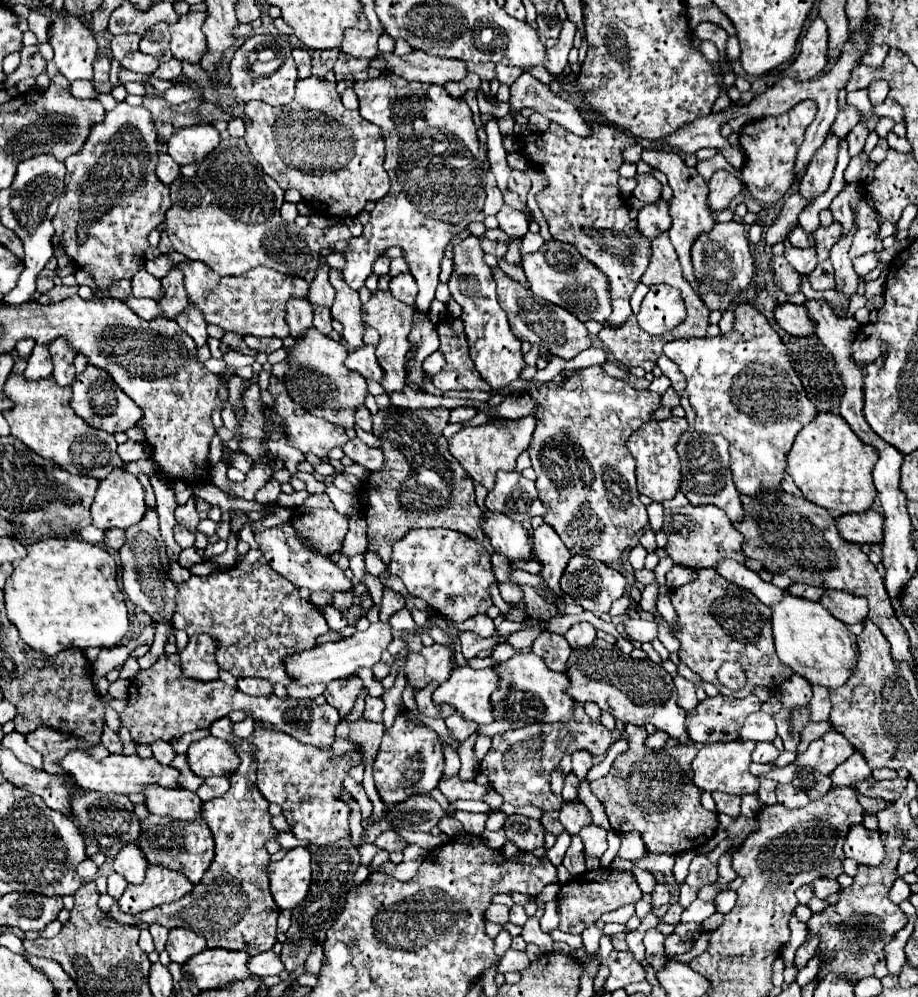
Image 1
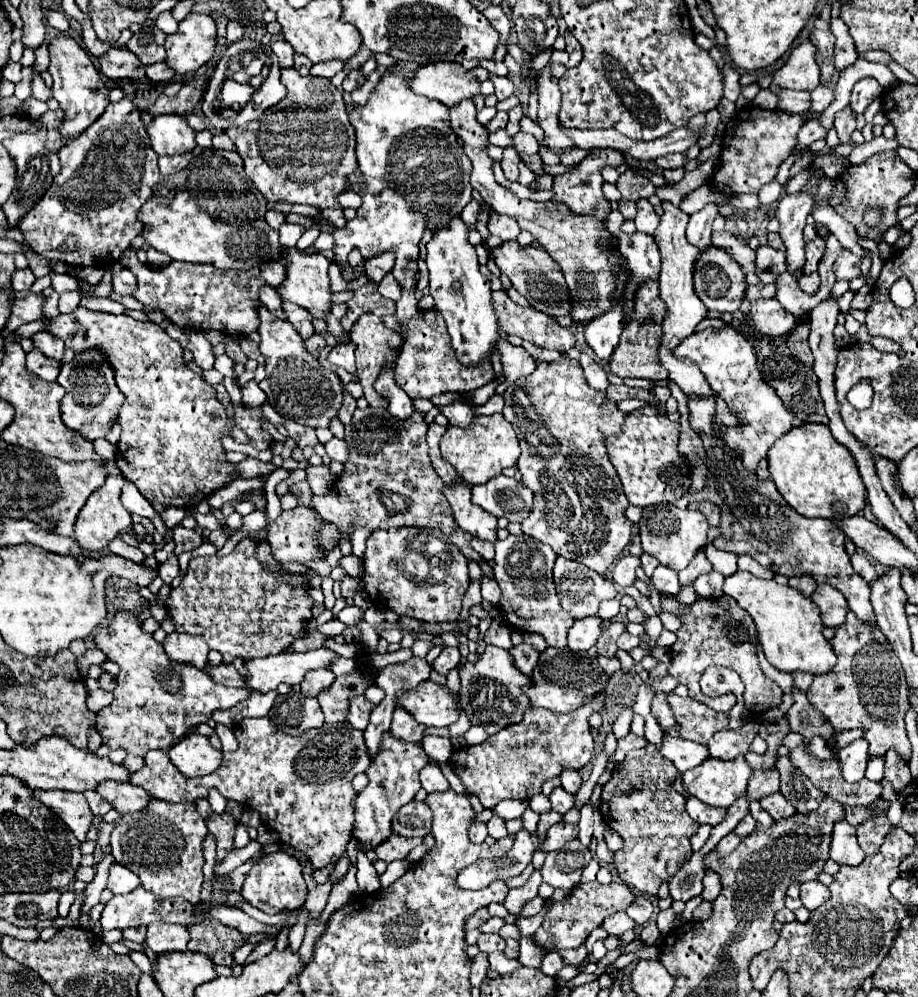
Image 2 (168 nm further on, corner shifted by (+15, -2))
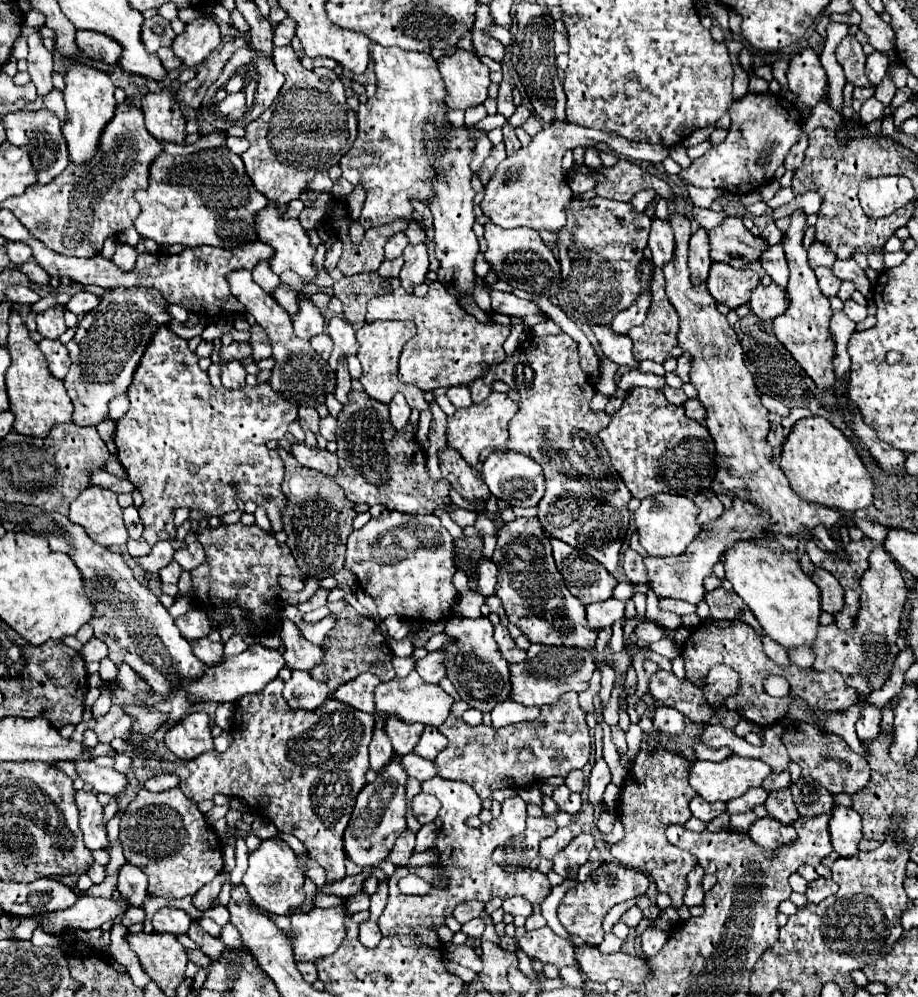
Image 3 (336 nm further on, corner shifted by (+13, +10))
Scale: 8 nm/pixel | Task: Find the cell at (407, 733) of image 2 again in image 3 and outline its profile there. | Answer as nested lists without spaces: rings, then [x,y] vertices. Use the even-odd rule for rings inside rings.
[[[395,716],[385,720],[385,732],[391,738],[395,754],[399,754],[399,756],[405,756],[415,748],[423,730],[425,730],[423,724],[405,724]]]

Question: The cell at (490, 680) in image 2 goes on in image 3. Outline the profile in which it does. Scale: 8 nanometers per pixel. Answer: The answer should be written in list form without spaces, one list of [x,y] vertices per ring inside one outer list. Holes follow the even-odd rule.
[[[481,616],[475,620],[467,618],[449,618],[443,634],[453,638],[453,642],[443,646],[445,652],[445,670],[447,678],[457,688],[461,700],[469,702],[473,708],[481,712],[491,712],[497,702],[503,702],[511,694],[509,682],[509,664],[497,650],[497,642],[493,640],[493,624],[489,618]]]

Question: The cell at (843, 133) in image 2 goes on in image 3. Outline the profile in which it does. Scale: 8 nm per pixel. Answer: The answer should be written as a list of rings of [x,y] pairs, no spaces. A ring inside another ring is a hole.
[[[855,88],[853,90],[853,108],[855,108],[855,112],[863,106],[863,102],[867,100],[867,98],[871,98],[875,94],[875,90],[873,88]]]

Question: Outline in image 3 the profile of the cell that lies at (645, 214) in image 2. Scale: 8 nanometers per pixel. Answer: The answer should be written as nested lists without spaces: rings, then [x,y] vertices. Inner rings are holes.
[[[653,218],[649,248],[653,250],[653,264],[655,266],[661,268],[665,262],[671,260],[671,256],[675,252],[675,236],[673,236],[673,228],[667,220]]]

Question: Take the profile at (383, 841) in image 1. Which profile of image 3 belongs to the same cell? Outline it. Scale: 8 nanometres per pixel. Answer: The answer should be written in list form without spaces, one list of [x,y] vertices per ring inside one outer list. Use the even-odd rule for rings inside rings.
[[[405,830],[405,834],[399,836],[399,840],[395,842],[395,848],[391,850],[389,860],[395,866],[409,866],[409,858],[413,854],[413,848],[415,848],[415,834]]]

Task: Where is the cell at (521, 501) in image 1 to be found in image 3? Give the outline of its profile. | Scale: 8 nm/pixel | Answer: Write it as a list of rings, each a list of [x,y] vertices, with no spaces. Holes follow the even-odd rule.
[[[505,450],[505,452],[491,452],[489,458],[483,464],[483,480],[489,486],[491,494],[495,494],[499,500],[509,502],[511,506],[537,506],[539,500],[543,498],[545,492],[545,478],[543,478],[543,468],[533,460],[523,454]]]

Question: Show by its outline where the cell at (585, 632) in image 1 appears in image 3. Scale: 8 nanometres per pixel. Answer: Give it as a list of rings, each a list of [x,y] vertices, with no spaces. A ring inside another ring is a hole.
[[[615,598],[587,606],[587,622],[593,630],[611,626],[617,620],[623,620],[623,616],[625,616],[625,602]]]

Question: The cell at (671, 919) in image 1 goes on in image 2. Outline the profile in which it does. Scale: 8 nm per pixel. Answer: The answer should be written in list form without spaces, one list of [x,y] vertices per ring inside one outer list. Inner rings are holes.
[[[651,920],[651,922],[647,922],[647,924],[643,926],[643,930],[641,930],[641,934],[639,934],[639,938],[647,942],[645,946],[651,946],[651,944],[655,944],[655,940],[657,940],[657,936],[659,936],[659,928],[657,928],[657,924],[655,924],[653,920]]]

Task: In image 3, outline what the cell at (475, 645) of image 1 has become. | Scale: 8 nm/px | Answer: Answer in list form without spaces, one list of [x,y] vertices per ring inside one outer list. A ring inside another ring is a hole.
[[[437,650],[437,652],[431,652],[427,654],[425,658],[421,658],[415,666],[415,670],[419,672],[419,676],[429,682],[429,684],[439,684],[441,678],[445,676],[445,666],[443,666],[443,650]]]

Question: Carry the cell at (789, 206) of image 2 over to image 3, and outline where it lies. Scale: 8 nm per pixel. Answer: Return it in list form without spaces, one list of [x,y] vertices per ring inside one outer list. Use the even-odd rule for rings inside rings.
[[[797,210],[791,216],[791,226],[787,230],[787,236],[781,242],[791,270],[791,278],[787,284],[789,308],[783,316],[773,320],[773,332],[821,390],[833,390],[835,372],[831,366],[831,358],[835,356],[835,342],[831,342],[831,334],[829,334],[829,322],[833,310],[829,306],[829,298],[823,296],[819,290],[815,272],[809,268],[807,250],[803,248],[803,232],[805,232],[805,214]]]

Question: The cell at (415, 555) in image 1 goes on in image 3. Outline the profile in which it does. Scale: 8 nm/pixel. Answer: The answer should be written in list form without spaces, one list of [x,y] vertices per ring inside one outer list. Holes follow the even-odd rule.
[[[383,510],[379,518],[371,518],[347,538],[345,568],[357,576],[361,590],[375,600],[381,620],[399,616],[417,624],[441,622],[447,620],[457,602],[457,590],[451,582],[457,570],[453,538],[433,514],[411,516]]]

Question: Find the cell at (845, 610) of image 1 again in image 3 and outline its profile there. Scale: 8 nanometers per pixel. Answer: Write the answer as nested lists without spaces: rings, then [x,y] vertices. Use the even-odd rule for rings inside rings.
[[[817,568],[811,574],[811,578],[821,590],[821,610],[829,612],[829,614],[837,614],[839,610],[843,610],[843,594],[845,592],[843,592],[839,580],[831,572],[821,570],[821,568]]]

